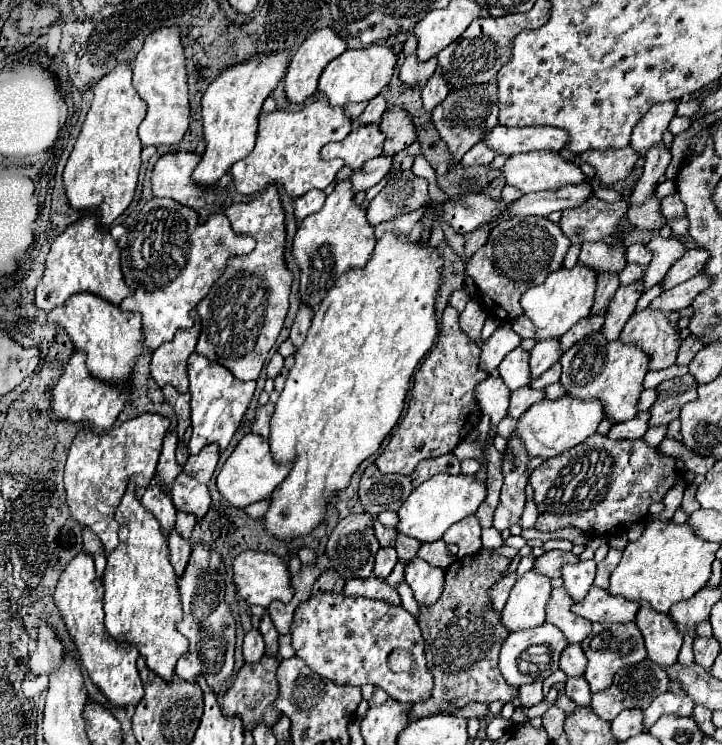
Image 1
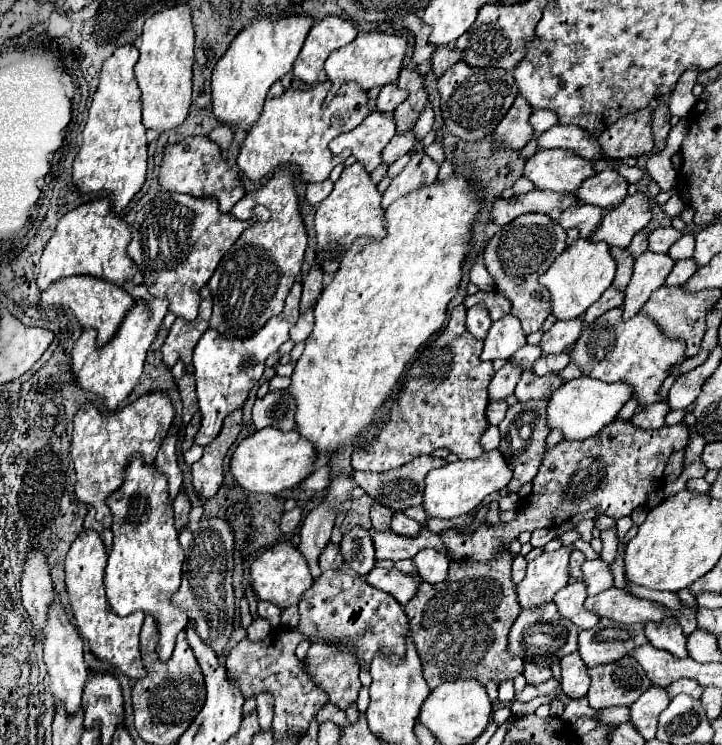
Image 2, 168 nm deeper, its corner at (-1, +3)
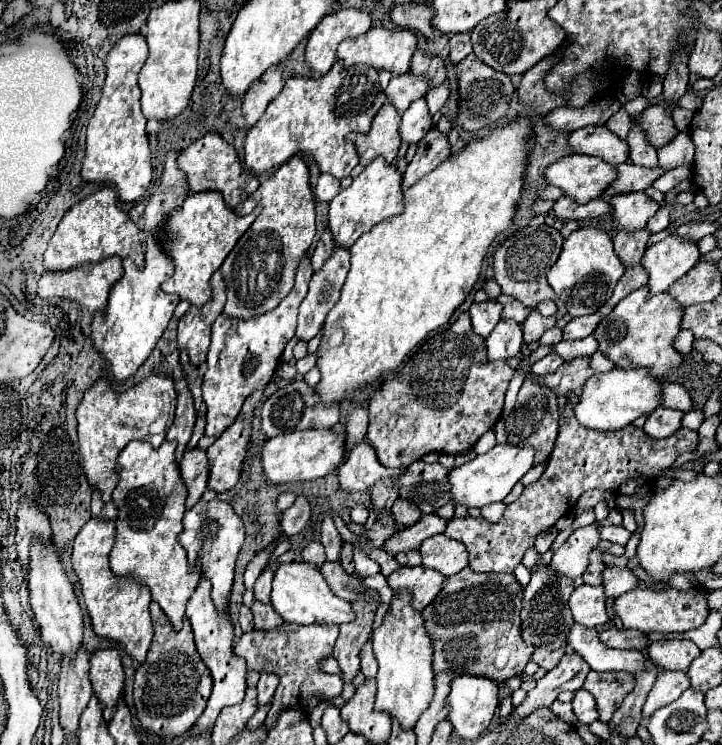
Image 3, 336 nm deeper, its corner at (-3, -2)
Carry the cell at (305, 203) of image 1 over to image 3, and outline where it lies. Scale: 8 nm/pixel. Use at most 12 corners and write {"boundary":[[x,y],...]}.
{"boundary":[[321,174],[315,186],[315,198],[331,202],[341,192],[337,178]]}

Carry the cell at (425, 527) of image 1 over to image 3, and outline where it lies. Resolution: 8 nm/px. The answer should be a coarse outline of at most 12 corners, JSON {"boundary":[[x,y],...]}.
{"boundary":[[497,444],[449,472],[451,502],[483,508],[533,466],[533,448]]}

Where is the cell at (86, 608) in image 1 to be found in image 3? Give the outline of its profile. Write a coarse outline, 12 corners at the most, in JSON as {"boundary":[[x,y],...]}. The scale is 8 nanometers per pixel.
{"boundary":[[91,518],[73,570],[97,636],[143,664],[151,594],[109,568],[115,524]]}

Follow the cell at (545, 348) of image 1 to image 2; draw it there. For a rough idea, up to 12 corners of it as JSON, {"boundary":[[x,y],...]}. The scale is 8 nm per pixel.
{"boundary":[[583,319],[557,321],[541,339],[543,355],[571,347]]}

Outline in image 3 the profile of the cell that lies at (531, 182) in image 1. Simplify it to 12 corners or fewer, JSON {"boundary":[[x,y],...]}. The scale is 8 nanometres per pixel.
{"boundary":[[569,154],[543,176],[565,196],[587,204],[615,180],[597,156]]}

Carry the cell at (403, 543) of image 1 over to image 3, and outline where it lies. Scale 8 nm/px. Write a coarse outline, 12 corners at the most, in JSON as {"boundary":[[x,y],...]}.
{"boundary":[[399,498],[391,508],[395,526],[409,528],[421,518],[413,502]]}

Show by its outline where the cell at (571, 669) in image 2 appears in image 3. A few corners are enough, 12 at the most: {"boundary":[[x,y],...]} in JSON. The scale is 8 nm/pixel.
{"boundary":[[575,692],[573,712],[583,724],[599,718],[593,696]]}

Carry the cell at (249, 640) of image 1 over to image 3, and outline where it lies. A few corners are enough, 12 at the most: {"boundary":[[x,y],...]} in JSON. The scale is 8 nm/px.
{"boundary":[[257,600],[251,606],[255,630],[273,630],[283,624],[271,606]]}

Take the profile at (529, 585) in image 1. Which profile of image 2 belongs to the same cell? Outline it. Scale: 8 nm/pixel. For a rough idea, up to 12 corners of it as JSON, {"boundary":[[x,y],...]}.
{"boundary":[[573,545],[529,561],[517,585],[523,609],[553,599],[569,581]]}

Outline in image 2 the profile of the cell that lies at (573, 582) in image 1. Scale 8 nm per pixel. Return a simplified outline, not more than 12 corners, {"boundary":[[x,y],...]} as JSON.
{"boundary":[[595,559],[583,563],[589,595],[613,587],[611,565]]}

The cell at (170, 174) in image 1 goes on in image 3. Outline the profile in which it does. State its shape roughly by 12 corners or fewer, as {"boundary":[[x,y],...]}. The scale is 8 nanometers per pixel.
{"boundary":[[209,132],[179,152],[189,192],[217,190],[227,208],[259,180],[237,152]]}

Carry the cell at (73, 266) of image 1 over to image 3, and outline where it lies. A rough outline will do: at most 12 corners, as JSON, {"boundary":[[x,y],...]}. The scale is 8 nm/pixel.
{"boundary":[[103,188],[59,222],[45,272],[143,264],[139,228]]}

